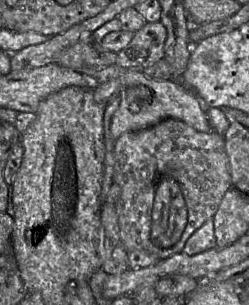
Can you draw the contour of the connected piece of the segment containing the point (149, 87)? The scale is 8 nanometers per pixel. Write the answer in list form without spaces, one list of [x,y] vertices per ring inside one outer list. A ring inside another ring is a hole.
[[[116,63],[106,67],[86,67],[76,71],[88,77],[95,84],[112,79],[119,81],[120,103],[112,115],[110,124],[110,134],[114,141],[126,132],[153,126],[167,118],[181,120],[200,132],[212,130],[203,102],[181,81],[148,78],[142,73],[142,70],[121,67]]]

